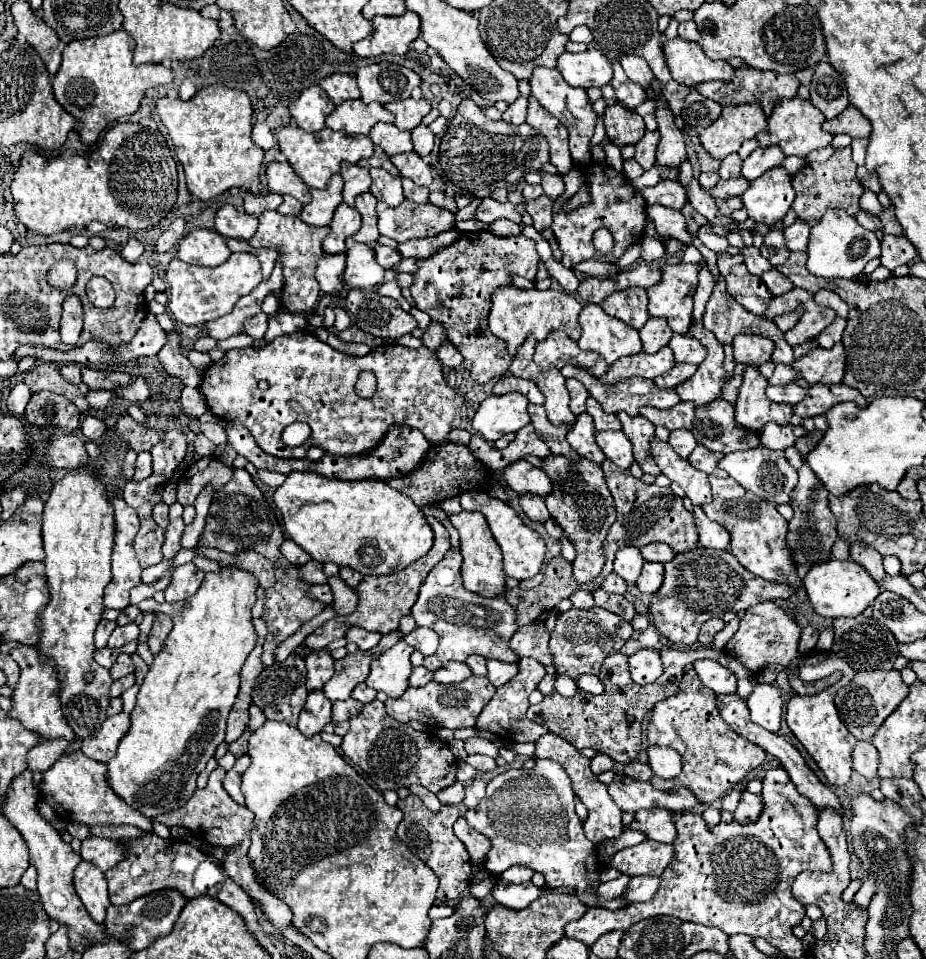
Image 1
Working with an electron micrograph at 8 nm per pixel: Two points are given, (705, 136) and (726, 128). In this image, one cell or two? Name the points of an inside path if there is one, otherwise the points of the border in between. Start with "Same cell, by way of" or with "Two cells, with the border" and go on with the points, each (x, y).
Same cell, by way of (717, 132)

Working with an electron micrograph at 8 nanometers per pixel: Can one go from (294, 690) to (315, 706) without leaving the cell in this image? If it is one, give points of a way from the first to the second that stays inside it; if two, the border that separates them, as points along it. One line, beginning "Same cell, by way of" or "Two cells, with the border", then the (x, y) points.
Two cells, with the border (297, 726), (300, 713), (302, 712), (302, 707), (305, 707), (309, 692)

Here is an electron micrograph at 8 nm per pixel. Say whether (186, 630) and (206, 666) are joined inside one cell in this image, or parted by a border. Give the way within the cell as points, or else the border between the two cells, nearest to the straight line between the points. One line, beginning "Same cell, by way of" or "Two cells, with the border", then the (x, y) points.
Same cell, by way of (201, 650)

